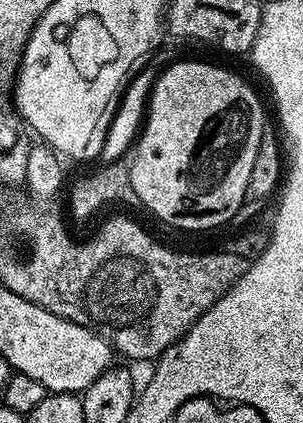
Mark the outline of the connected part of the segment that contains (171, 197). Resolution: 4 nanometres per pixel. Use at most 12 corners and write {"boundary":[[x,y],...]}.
{"boundary":[[156,77],[128,161],[140,207],[228,225],[266,126],[243,77]]}

